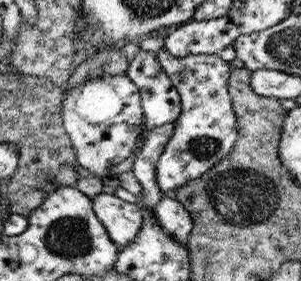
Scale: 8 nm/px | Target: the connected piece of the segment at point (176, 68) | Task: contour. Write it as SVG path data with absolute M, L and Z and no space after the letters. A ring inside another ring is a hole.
M164 48L159 51L158 62L174 83L181 102L180 116L174 121L171 137L156 163L157 187L162 193L171 193L188 181L200 179L225 160L237 144L240 132L227 95L227 77L232 72L229 63L218 55L177 58Z

